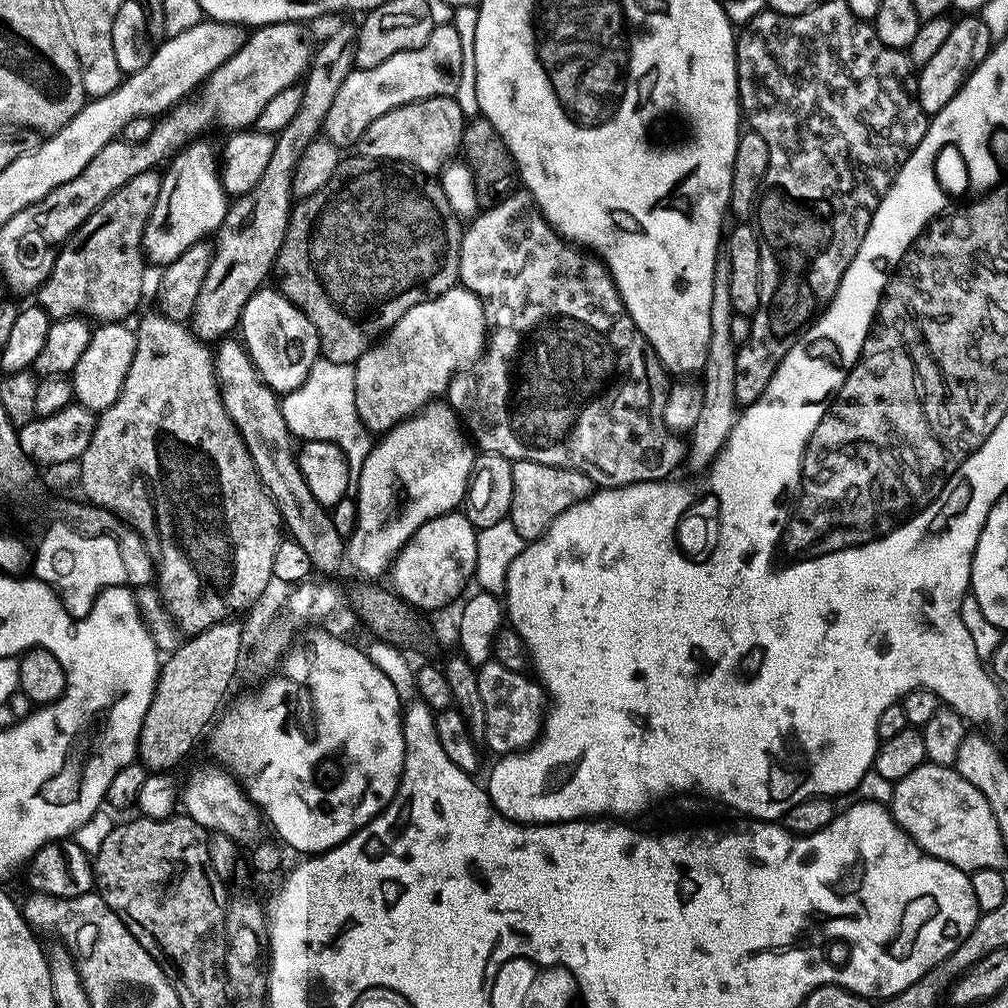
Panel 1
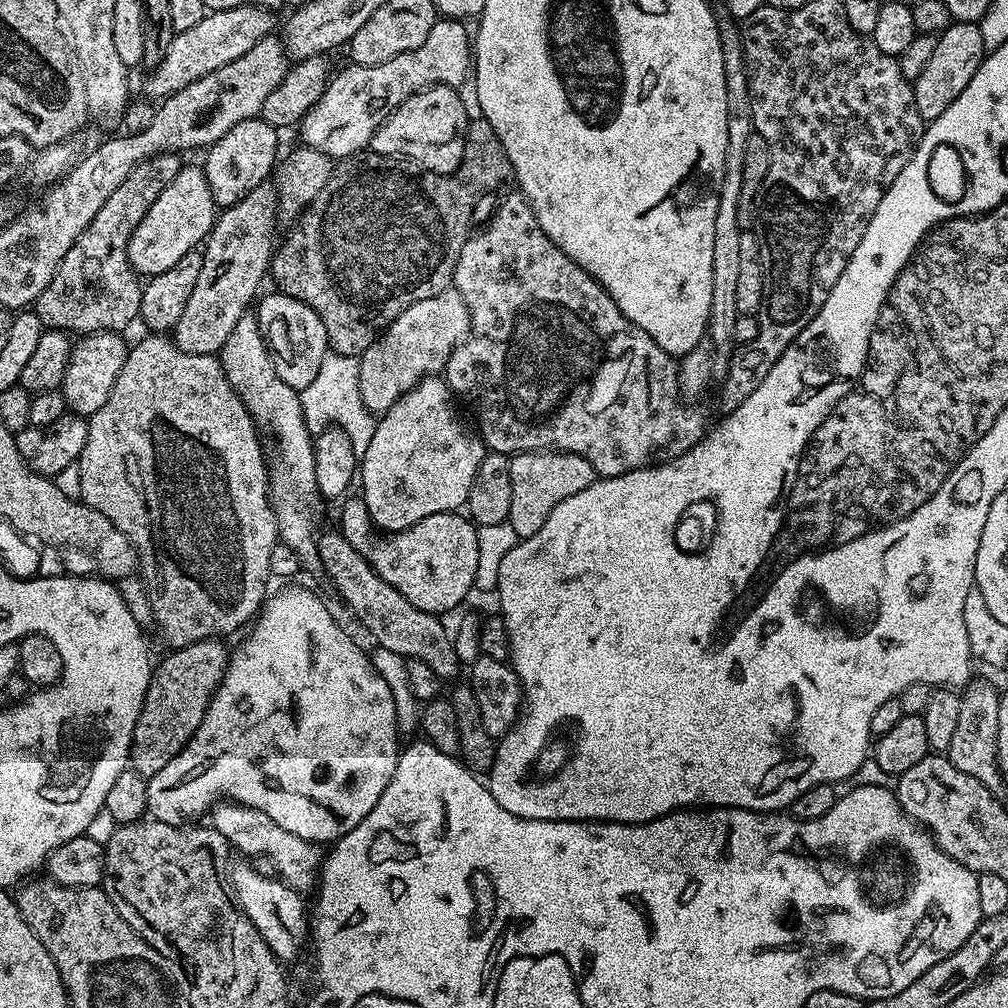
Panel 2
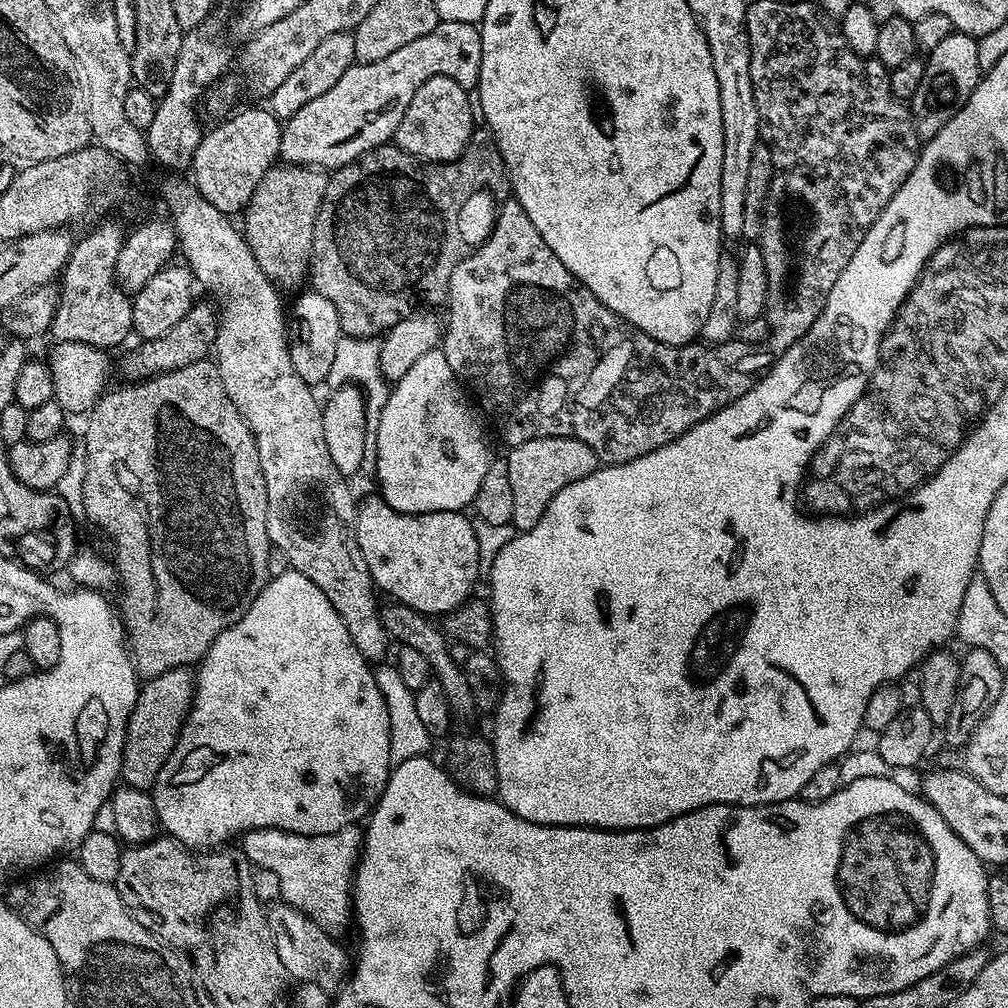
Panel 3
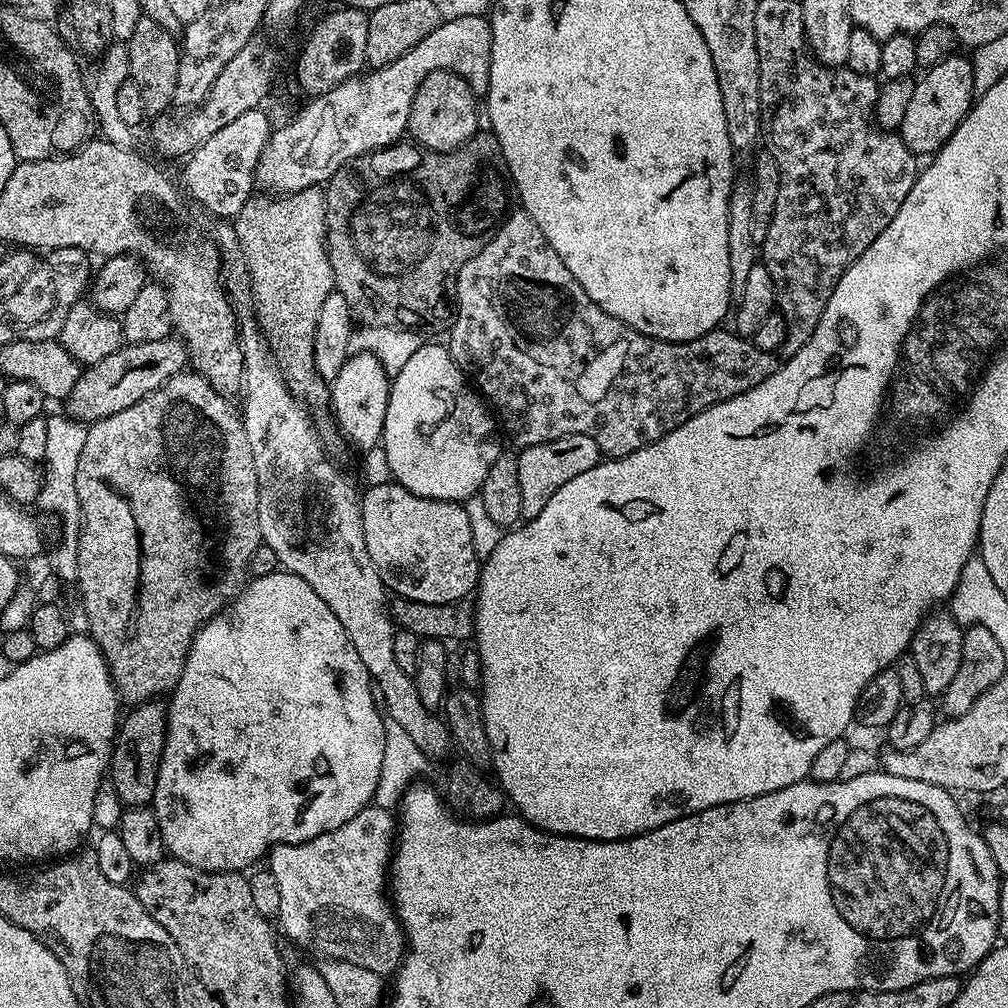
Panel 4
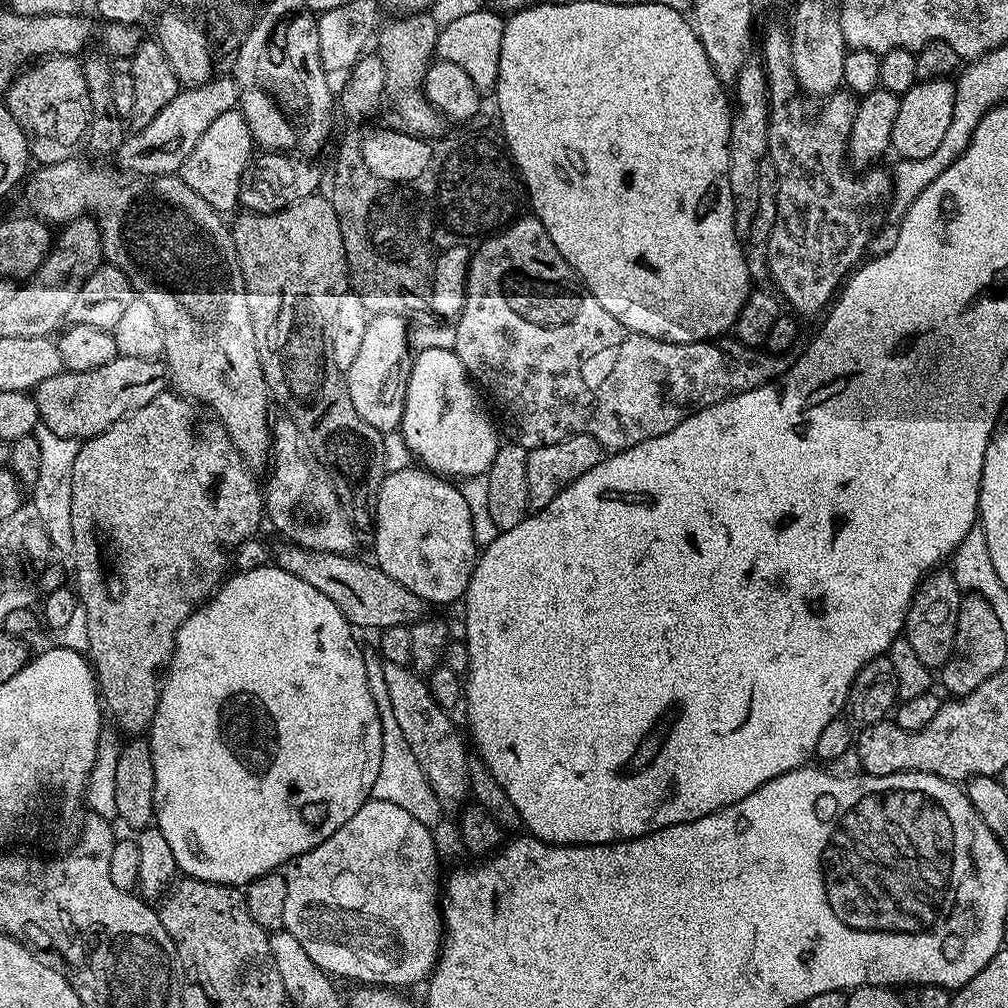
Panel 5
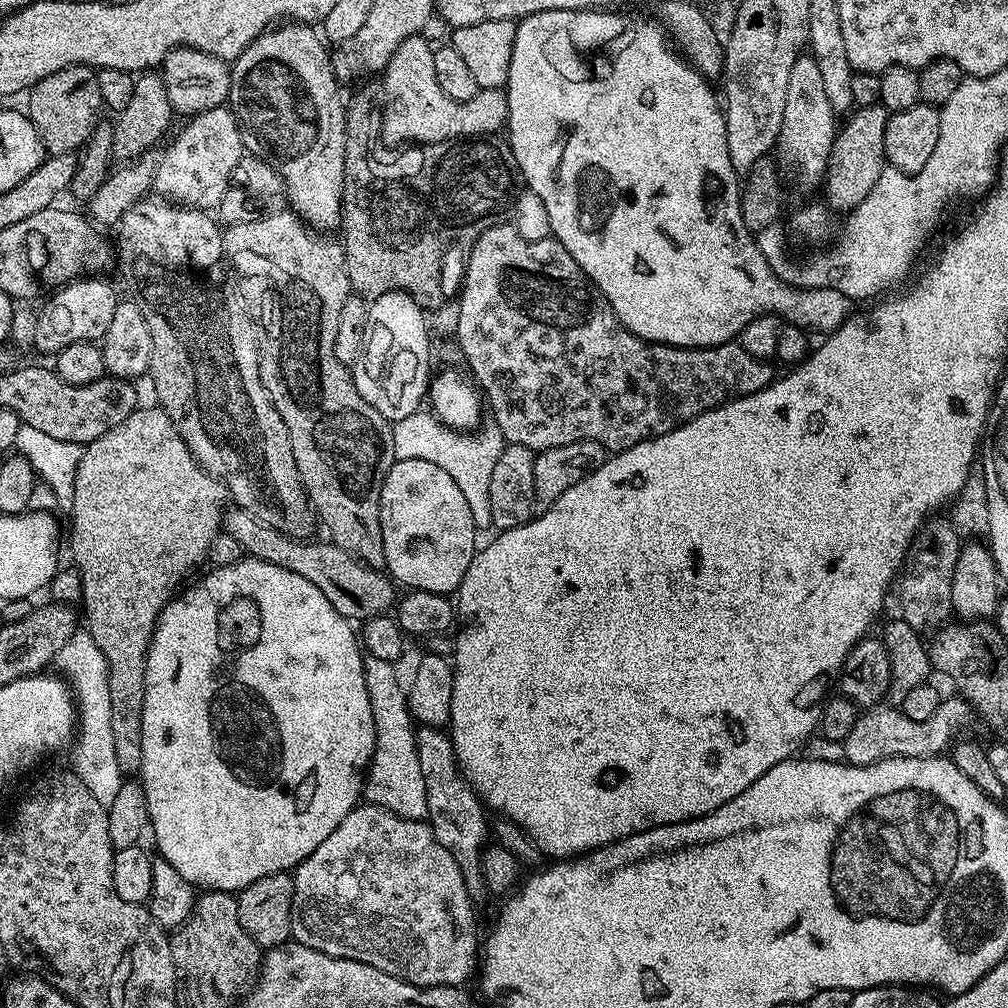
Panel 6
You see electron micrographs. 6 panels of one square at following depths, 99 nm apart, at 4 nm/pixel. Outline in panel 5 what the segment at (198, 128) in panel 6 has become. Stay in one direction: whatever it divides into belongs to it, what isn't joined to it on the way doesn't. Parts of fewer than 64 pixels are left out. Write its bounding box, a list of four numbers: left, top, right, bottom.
[179,107,254,214]

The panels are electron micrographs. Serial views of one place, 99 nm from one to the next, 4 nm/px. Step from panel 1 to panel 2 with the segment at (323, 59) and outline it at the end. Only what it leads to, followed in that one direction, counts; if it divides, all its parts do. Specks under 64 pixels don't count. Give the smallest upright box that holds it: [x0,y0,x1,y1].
[174,182,277,356]

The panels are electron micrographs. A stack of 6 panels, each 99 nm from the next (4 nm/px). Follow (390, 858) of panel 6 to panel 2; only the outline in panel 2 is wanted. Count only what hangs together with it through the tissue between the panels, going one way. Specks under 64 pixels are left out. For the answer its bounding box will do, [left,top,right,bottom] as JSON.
[210,802,322,894]

